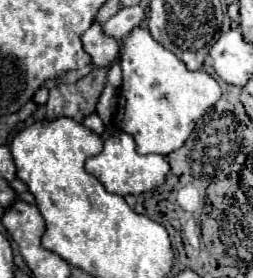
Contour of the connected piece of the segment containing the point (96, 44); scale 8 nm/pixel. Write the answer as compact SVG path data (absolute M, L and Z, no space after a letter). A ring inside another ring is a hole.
M92 23L88 31L82 33L80 37L84 51L92 57L92 63L96 67L110 67L112 61L118 57L118 41L112 37L106 37L102 33L100 23Z

